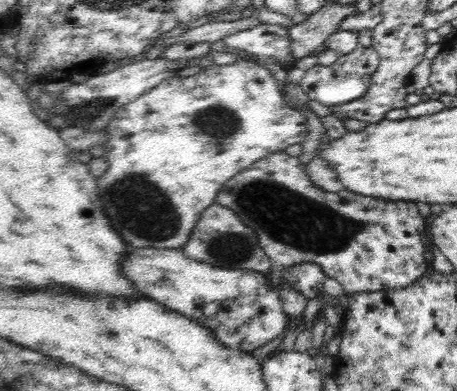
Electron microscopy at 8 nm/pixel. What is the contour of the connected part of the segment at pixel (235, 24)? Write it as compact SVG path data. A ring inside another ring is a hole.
M255 16L240 18L230 23L222 21L206 23L206 25L190 28L182 35L182 39L188 42L209 41L212 44L214 41L228 37L228 35L234 35L234 33L246 31L246 29L254 29L260 24L260 19Z

